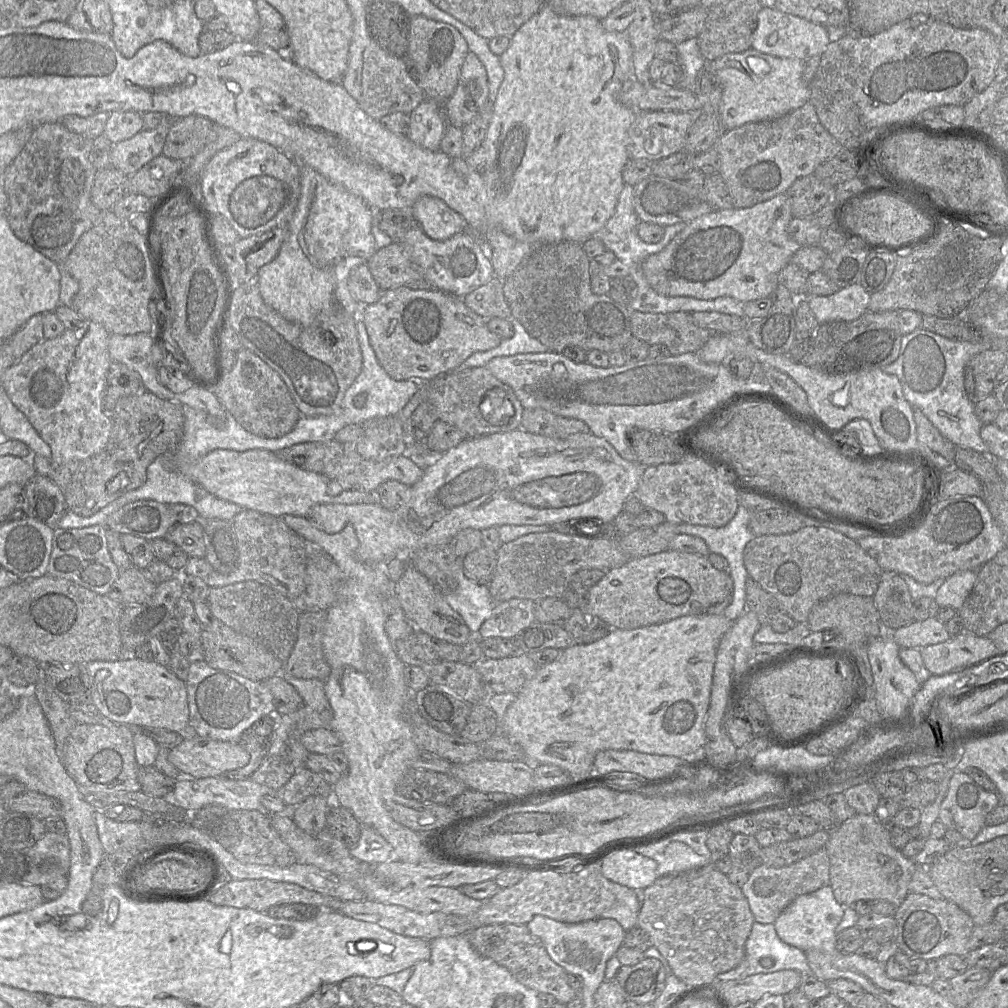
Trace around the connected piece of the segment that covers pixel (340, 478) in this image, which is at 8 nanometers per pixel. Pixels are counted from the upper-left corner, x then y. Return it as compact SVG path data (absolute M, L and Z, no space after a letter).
M344 444L344 446L344 455L332 466L331 471L324 472L331 481L337 483L343 490L375 492L383 483L390 480L413 486L424 475L424 468L413 462L408 455L377 462L364 459L351 444Z

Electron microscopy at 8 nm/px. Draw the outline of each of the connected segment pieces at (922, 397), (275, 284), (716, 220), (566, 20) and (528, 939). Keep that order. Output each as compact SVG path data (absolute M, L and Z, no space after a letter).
M919 328L903 335L898 358L885 366L883 370L897 376L906 400L912 407L918 407L946 439L957 447L970 448L978 453L989 455L989 448L980 435L984 423L978 418L975 403L970 399L964 387L965 370L969 360L985 350L984 344L953 340Z
M296 161L300 170L300 196L295 211L287 224L288 236L277 256L260 268L257 284L264 302L288 321L303 327L310 326L316 317L326 309L335 306L353 316L356 321L363 319L365 304L359 303L348 288L351 271L361 264L367 264L378 250L372 233L376 213L359 196L338 186L311 166Z
M786 193L748 208L713 210L692 221L660 252L648 256L642 271L650 286L661 295L712 300L732 297L742 303L769 298L778 286L778 276L802 247L788 232L793 219Z
M545 3L535 15L533 15L528 21L526 21L518 28L518 30L511 37L511 43L509 47L499 57L501 66L504 70L504 80L500 85L496 101L493 105L492 118L486 133L486 137L481 144L481 146L483 146L487 151L486 164L484 165L481 172L486 190L486 217L489 223L501 228L508 235L522 242L544 245L561 241L575 241L583 244L585 241L593 238L600 230L602 230L606 222L613 216L618 203L618 197L625 185L625 182L623 180L623 170L630 160L627 152L628 131L635 119L636 111L621 104L618 100L617 95L622 84L626 80L634 77L633 48L629 37L626 32L610 32L605 30L602 26L601 20L594 16L570 16L558 14L547 3Z
M491 924L470 930L462 936L479 955L506 968L525 987L538 993L552 994L561 1004L568 1004L577 996L567 983L568 973L550 958L541 940L526 925Z

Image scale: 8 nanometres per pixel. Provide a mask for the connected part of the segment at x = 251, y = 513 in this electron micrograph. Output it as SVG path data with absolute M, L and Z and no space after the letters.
M242 509L231 521L238 541L239 564L230 574L216 571L205 558L190 557L182 575L201 578L209 587L220 587L242 581L257 581L266 584L293 600L305 590L305 570L307 559L307 542L291 530L281 517L274 517L254 510Z

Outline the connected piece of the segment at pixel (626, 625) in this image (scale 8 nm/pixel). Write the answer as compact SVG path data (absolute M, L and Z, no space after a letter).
M666 550L642 558L631 558L624 565L607 570L604 574L604 577L590 589L588 602L582 611L584 611L586 614L600 618L606 622L611 627L611 629L636 629L644 626L667 622L686 615L723 614L723 611L732 602L733 591L734 584L730 575L714 568L706 556L695 555L677 550Z

